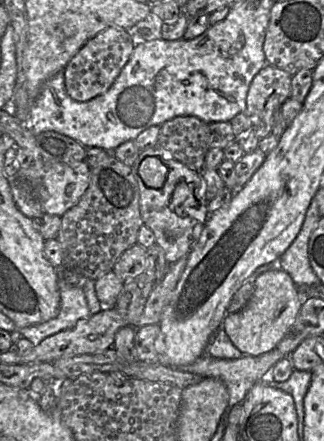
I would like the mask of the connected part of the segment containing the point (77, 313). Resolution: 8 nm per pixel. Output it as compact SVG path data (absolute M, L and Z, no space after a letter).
M58 269L57 273L61 299L58 315L44 323L18 330L21 336L30 340L34 346L49 336L74 327L79 320L92 315L83 289L73 287L66 282L64 269Z

